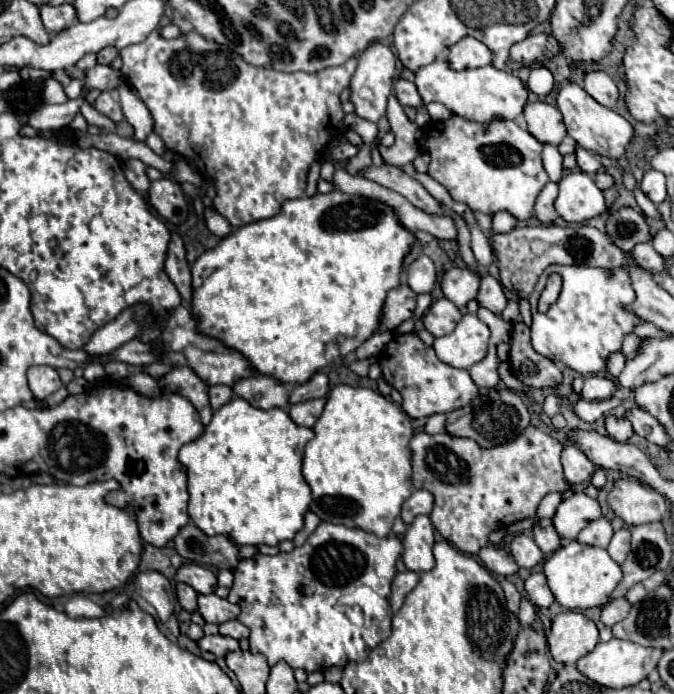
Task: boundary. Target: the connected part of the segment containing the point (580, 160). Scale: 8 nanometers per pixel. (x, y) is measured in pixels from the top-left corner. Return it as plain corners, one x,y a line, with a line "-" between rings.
577,148
577,150
575,150
575,156
577,156
577,166
579,166
583,172
591,174
591,176
601,168
601,162
599,162
589,150

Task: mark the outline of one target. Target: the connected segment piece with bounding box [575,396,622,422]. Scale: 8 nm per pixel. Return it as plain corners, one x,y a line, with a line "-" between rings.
613,396
608,400
601,402
589,402
589,400
579,400
575,404
575,414
579,418
583,418
585,422
595,422
597,418
601,418
605,412
614,409
622,404
622,400

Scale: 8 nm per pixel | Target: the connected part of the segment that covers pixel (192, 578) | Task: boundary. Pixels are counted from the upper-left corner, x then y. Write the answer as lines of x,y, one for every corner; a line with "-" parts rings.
185,564
179,568
179,572
175,574
177,582
185,582
189,584
197,594
211,594
215,592
217,586
217,576
199,564

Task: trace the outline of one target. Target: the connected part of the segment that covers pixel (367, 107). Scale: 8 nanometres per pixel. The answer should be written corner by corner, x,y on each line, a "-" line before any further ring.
381,42
371,44
361,56
359,56
359,64
357,70
351,78
351,102
355,106
355,114
377,122
381,116
385,116
385,108
387,108
387,98
393,92
393,78
395,78
395,56
393,50

